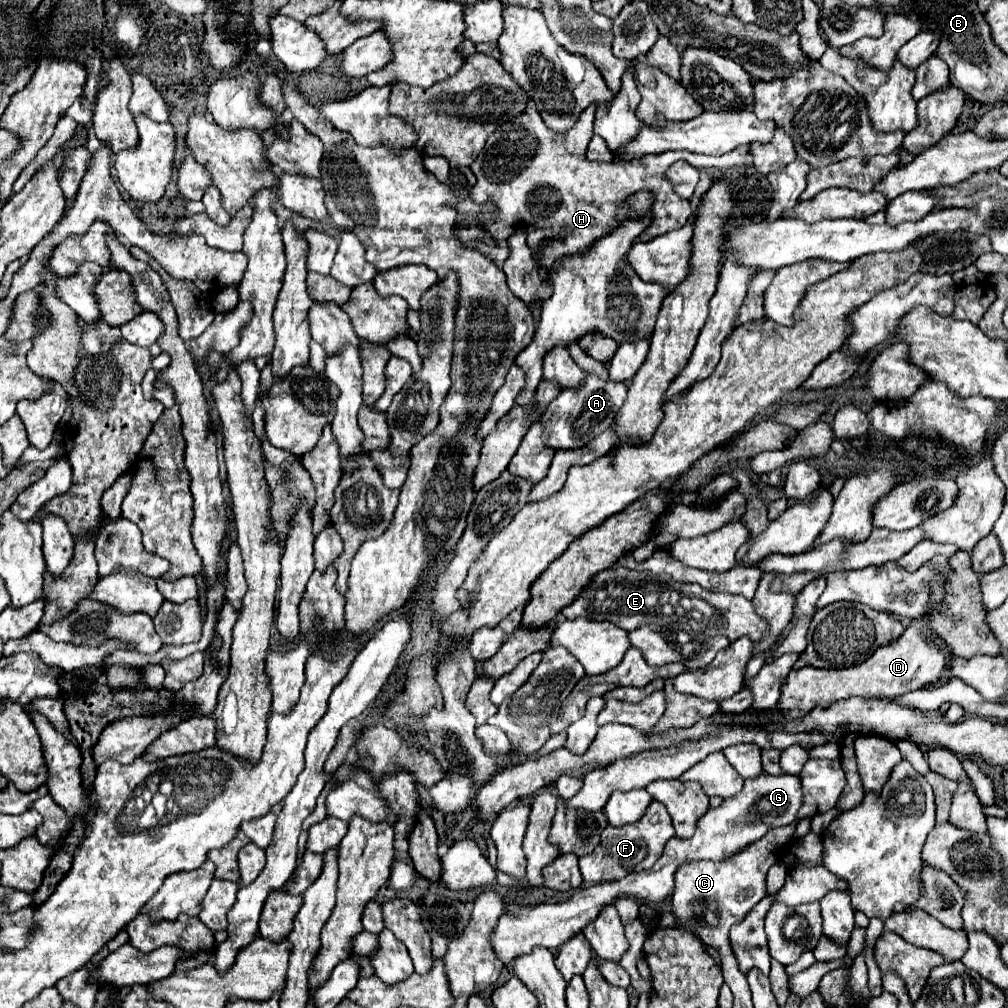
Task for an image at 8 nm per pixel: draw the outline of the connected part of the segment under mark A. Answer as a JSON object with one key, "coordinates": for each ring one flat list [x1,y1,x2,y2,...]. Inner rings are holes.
{"coordinates":[[594,374,586,376,584,386,572,388,572,390,562,390,558,394,558,398,554,398,546,406,546,412,540,418,544,424,544,444,552,450,582,448,584,444,588,444,588,440,594,440,596,436,600,436,600,432,604,432,604,428,612,426,624,398,626,398,626,390,628,390,626,384,612,382,612,380,602,382],[558,412,560,412,560,420,564,422,562,426,570,426,570,428,558,428]]}

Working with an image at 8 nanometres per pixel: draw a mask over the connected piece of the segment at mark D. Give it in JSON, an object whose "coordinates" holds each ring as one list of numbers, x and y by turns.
{"coordinates":[[924,618,914,620,900,640,878,648,866,662,842,668,842,670,822,670,822,668,800,668,796,672,790,672,786,682,780,688,780,700,776,704,776,710,784,714,786,718,802,718,814,708,828,708,838,700,846,700,852,696,860,698,896,698,904,692,918,690,926,684,932,684,938,680,940,672,946,664,946,652,944,646,936,646,928,634,922,630,928,628,928,622]]}

